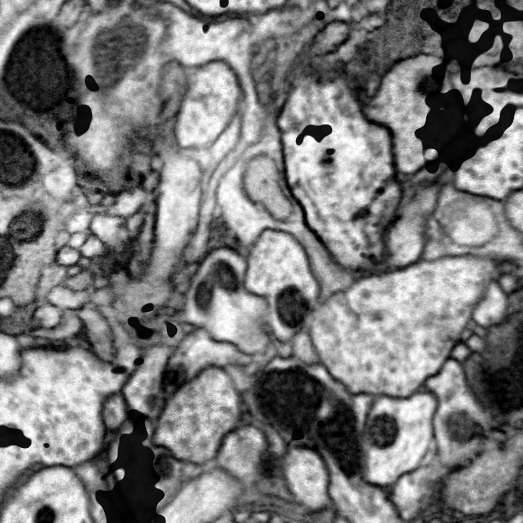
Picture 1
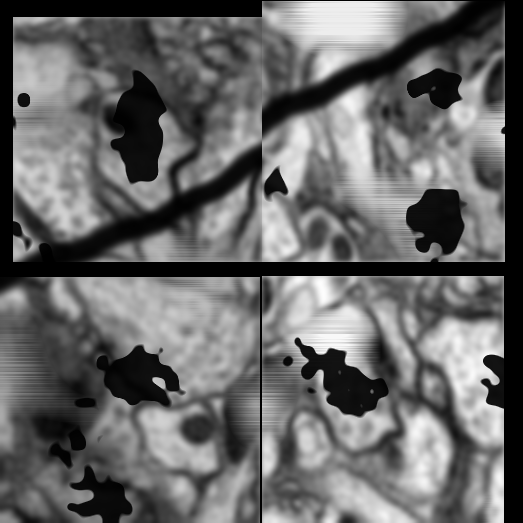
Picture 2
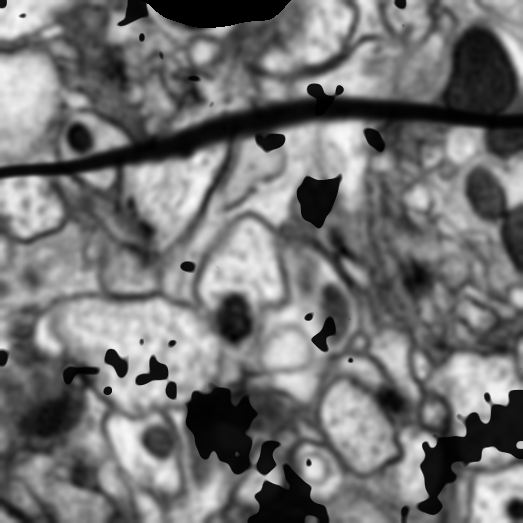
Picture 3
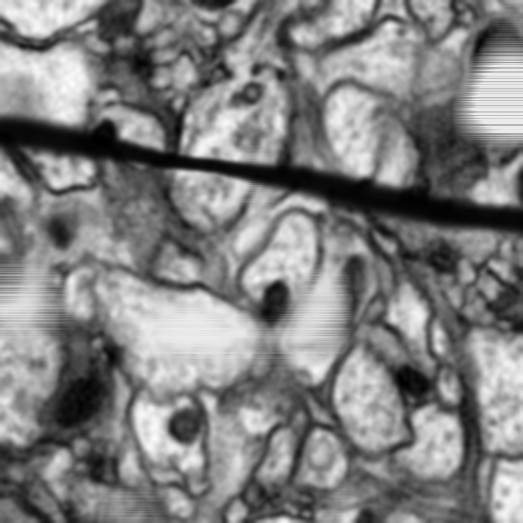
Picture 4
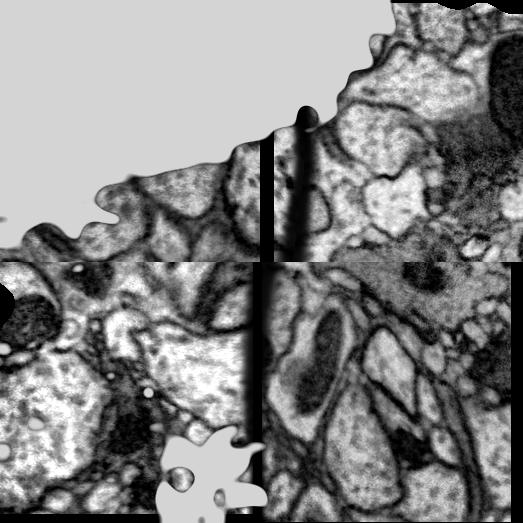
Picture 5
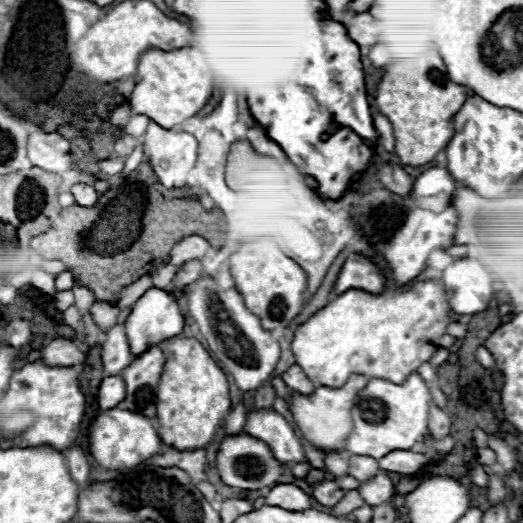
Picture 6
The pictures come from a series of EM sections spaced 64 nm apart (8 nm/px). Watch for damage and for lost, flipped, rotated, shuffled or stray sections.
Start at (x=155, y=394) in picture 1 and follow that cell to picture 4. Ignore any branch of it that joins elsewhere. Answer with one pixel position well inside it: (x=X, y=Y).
(x=410, y=314)

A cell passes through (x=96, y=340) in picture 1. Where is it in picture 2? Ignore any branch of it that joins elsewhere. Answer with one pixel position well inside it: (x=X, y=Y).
(x=428, y=294)

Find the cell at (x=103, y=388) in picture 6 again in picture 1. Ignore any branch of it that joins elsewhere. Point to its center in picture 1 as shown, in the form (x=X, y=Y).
(x=115, y=413)

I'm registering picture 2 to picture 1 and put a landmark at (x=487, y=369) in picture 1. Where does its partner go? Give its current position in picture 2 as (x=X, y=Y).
(x=74, y=382)

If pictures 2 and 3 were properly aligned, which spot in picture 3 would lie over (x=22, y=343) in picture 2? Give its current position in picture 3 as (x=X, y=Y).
(x=4, y=379)

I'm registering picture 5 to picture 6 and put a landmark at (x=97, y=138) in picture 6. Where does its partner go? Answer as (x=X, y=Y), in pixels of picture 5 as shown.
(x=473, y=185)

